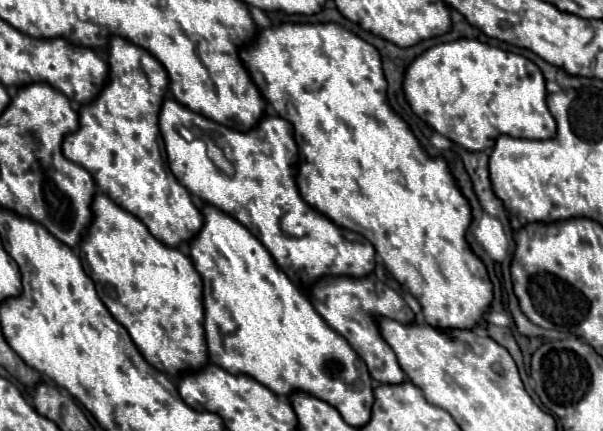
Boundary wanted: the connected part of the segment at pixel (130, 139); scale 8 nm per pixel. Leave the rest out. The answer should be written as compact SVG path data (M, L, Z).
M112 37L108 45L108 63L110 63L110 81L102 89L102 93L80 111L80 129L70 133L64 139L64 155L72 161L82 165L96 181L100 193L108 195L116 205L124 207L128 213L136 215L150 233L160 239L168 247L180 247L182 243L190 243L202 229L204 217L192 201L192 195L186 187L182 187L172 171L168 171L162 153L162 137L158 129L158 115L162 109L162 101L168 93L168 73L164 65L134 43Z

